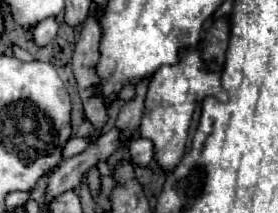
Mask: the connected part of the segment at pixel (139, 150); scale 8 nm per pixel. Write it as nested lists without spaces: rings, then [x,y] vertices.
[[[135,138],[131,144],[129,144],[129,152],[131,152],[131,160],[139,166],[147,166],[151,160],[153,160],[153,154],[155,154],[155,146],[151,140],[147,138]]]

